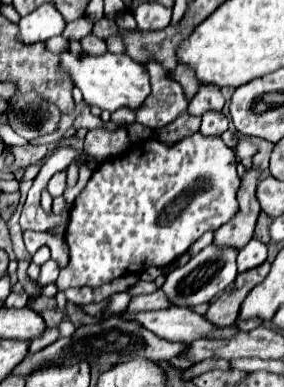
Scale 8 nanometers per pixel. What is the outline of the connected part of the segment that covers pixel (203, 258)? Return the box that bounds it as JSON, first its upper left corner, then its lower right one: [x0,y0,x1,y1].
[162,245,238,307]

